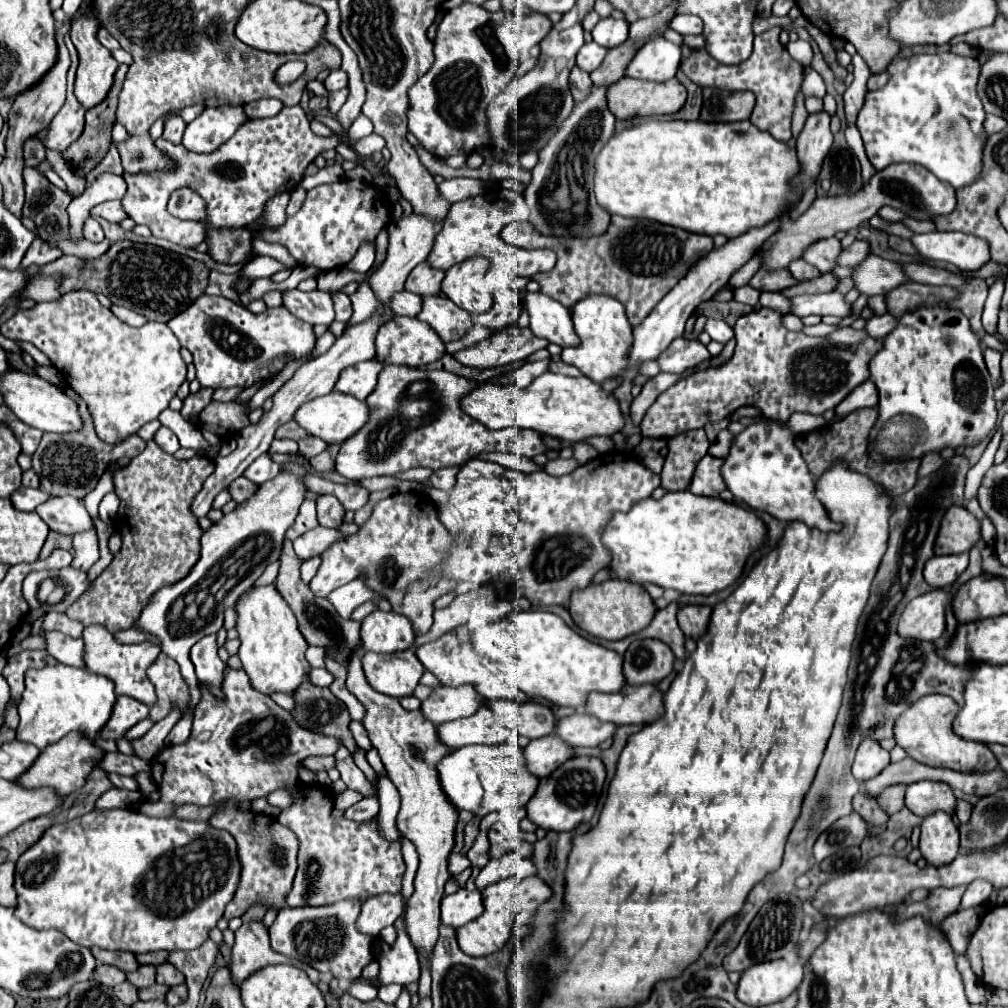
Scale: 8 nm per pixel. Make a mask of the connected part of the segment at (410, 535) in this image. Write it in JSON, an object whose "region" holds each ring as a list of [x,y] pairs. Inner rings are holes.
{"region":[[[416,491],[394,493],[374,505],[372,515],[368,517],[368,521],[360,527],[356,535],[348,535],[346,539],[332,543],[320,555],[322,563],[318,567],[318,573],[310,581],[310,589],[314,595],[326,597],[340,585],[346,585],[354,579],[365,577],[365,584],[378,595],[382,595],[384,599],[388,599],[393,611],[412,621],[412,629],[416,635],[424,635],[432,627],[434,601],[442,597],[444,593],[450,593],[458,585],[456,579],[446,579],[432,569],[434,565],[440,565],[444,561],[444,555],[448,553],[450,545],[452,545],[452,535],[446,531],[446,527],[438,519],[438,509],[432,507],[432,499],[426,493],[416,493]]]}

